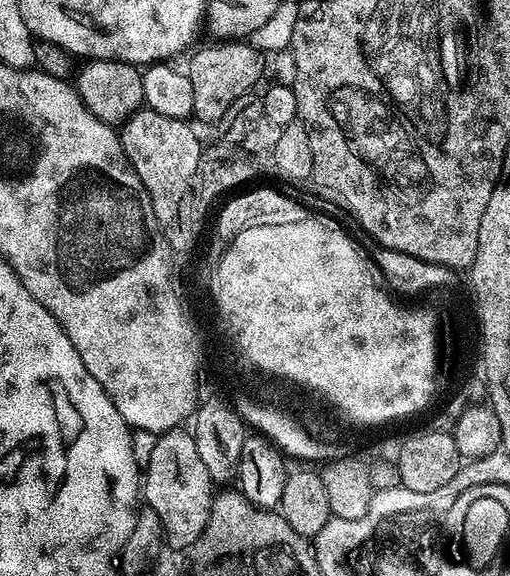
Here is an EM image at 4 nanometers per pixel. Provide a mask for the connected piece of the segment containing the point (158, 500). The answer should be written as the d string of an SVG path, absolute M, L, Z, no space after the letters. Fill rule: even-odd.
M173 430L171 432L165 432L155 437L156 445L148 452L148 468L146 464L146 471L142 476L142 500L147 507L154 510L154 514L158 514L158 518L162 522L164 527L164 539L167 547L180 548L180 550L186 550L190 546L194 546L194 542L198 542L198 538L202 538L202 534L206 530L206 522L210 518L210 510L212 509L212 501L214 499L214 483L208 470L206 470L205 463L202 462L201 455L198 454L198 446L195 445L195 438L191 431L186 430Z

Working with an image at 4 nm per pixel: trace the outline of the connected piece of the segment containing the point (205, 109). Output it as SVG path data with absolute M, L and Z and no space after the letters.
M212 42L209 48L198 48L187 57L186 65L190 86L194 89L192 116L214 126L218 118L226 114L226 106L230 106L234 98L242 98L242 94L252 92L255 84L262 80L262 56L248 42Z

